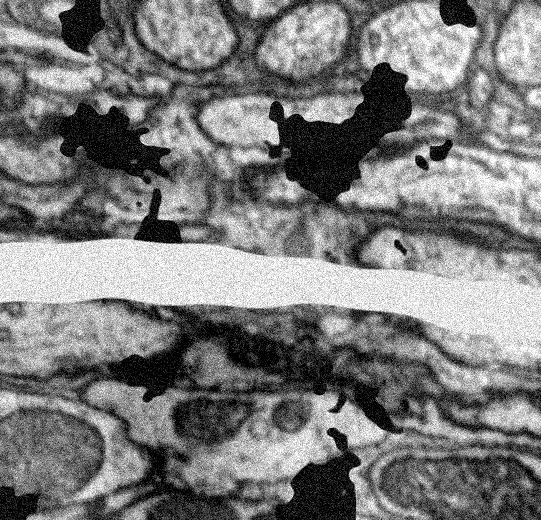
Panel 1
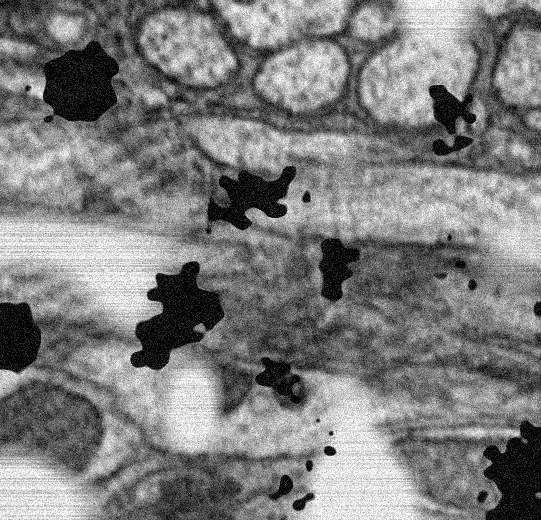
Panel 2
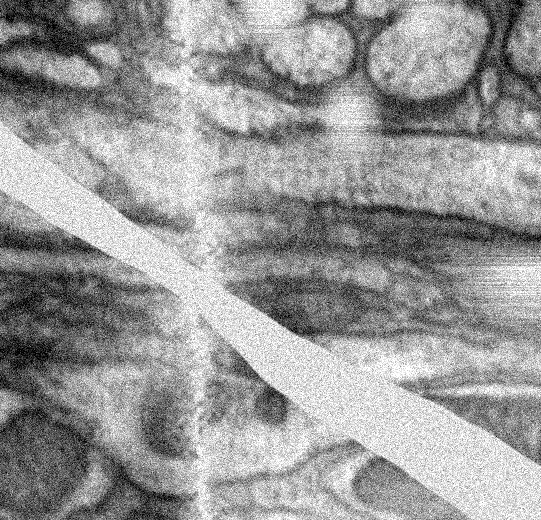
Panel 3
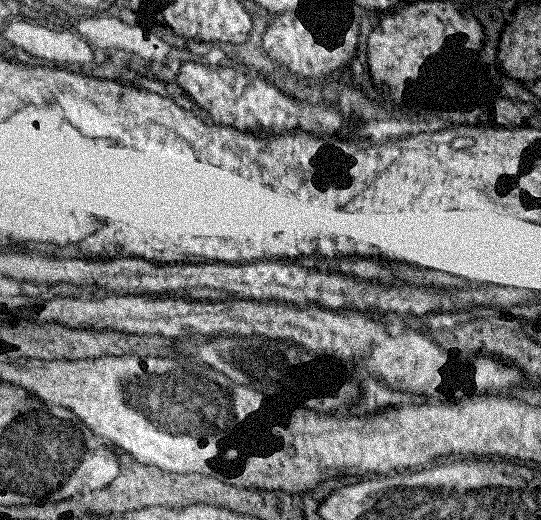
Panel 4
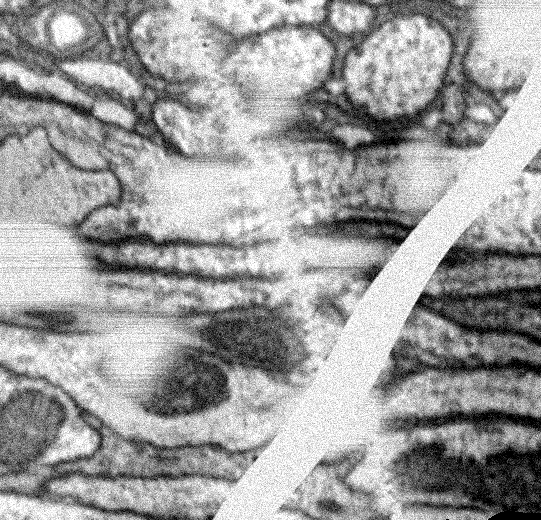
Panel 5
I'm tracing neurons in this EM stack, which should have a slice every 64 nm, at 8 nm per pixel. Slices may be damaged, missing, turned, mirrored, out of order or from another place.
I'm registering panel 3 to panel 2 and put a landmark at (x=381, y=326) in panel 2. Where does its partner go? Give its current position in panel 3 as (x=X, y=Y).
(x=396, y=288)

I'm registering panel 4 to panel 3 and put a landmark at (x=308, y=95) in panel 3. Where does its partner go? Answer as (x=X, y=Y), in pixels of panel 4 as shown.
(x=307, y=89)

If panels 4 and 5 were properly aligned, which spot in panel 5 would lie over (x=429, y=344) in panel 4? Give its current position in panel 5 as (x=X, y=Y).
(x=441, y=323)

